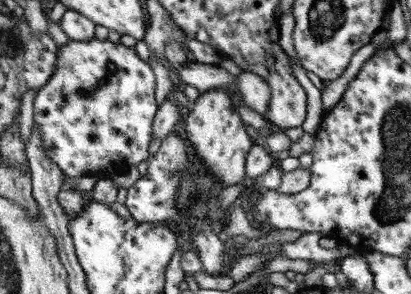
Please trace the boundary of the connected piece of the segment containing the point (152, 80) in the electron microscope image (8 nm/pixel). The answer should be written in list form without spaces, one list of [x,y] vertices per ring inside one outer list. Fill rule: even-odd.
[[[69,40],[66,45],[60,46],[57,71],[51,77],[46,85],[43,85],[37,91],[37,96],[34,102],[34,122],[40,127],[43,142],[47,154],[60,166],[60,169],[67,174],[67,177],[84,177],[85,175],[103,174],[103,177],[112,177],[118,171],[122,171],[125,167],[130,165],[138,165],[142,161],[149,161],[150,157],[150,143],[154,137],[154,128],[156,114],[159,112],[160,102],[157,100],[157,77],[155,69],[150,62],[140,59],[140,55],[136,53],[134,46],[126,47],[124,43],[119,41],[113,43],[108,40],[90,40],[90,41],[74,41]]]

